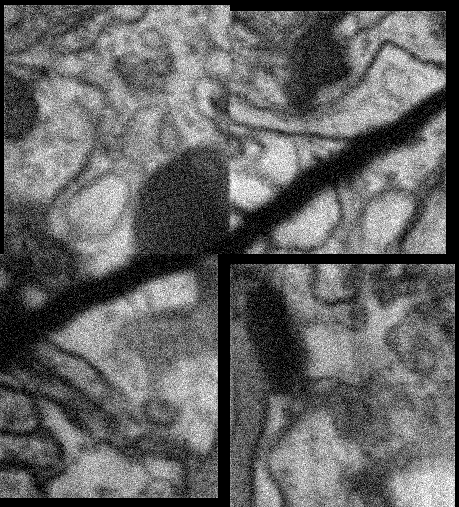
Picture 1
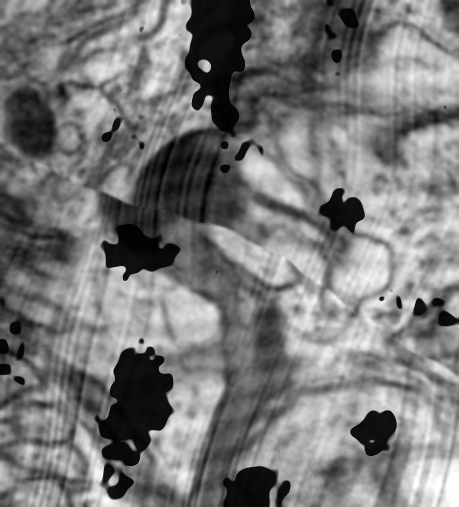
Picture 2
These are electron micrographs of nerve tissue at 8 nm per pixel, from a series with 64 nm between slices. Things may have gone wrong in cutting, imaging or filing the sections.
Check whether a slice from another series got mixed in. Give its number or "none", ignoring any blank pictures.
none

